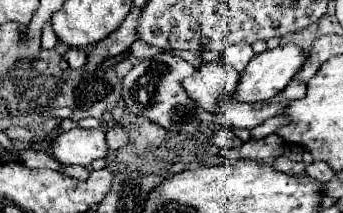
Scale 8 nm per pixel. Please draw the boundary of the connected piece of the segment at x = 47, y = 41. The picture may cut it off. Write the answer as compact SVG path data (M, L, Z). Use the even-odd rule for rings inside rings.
M47 22L45 28L43 28L43 36L41 36L41 48L43 48L43 50L51 50L51 48L55 46L55 42L57 42L57 36L55 36L51 24Z

